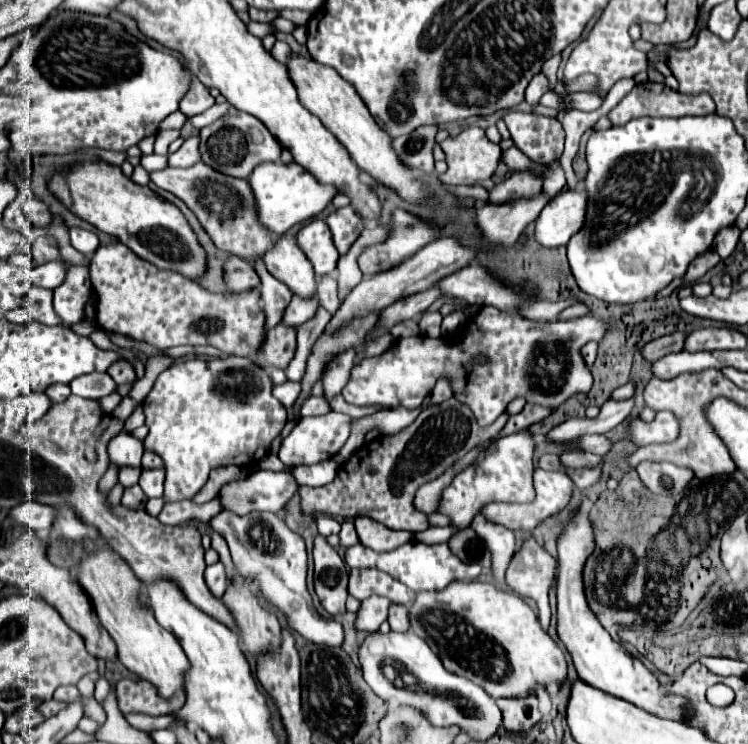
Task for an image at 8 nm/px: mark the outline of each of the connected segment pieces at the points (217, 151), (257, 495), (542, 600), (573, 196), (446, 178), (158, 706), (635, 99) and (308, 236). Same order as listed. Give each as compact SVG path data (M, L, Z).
M230 107L228 115L224 115L216 123L212 123L212 125L208 125L200 131L202 161L206 165L210 165L212 169L216 169L220 173L226 173L226 175L232 175L232 177L248 179L256 165L260 165L264 161L278 161L280 151L282 151L282 145L266 129L266 125L262 121L258 121L252 115L240 113L234 107Z
M258 471L242 481L232 481L222 487L220 499L224 509L246 515L254 509L280 513L296 493L298 483L290 473Z
M534 537L526 539L522 551L518 551L506 571L508 587L520 595L534 599L540 617L548 617L548 591L556 581L556 559L536 543Z
M562 189L536 219L534 235L544 247L566 245L586 219L586 191Z
M468 127L460 135L444 139L440 147L446 153L448 171L438 179L450 185L472 185L492 177L502 153L480 127Z
M142 679L118 681L118 705L122 713L146 713L146 715L170 715L174 709L182 709L186 701L184 693L178 693L174 701L166 701L154 693L154 685Z
M646 81L646 83L636 83L634 89L608 113L608 119L618 119L618 125L624 125L636 117L686 117L686 115L710 115L710 113L716 113L716 107L708 93L682 95L666 87L664 83Z
M322 219L308 221L296 235L296 243L308 261L314 265L316 275L334 273L338 263L338 251L334 249L328 225Z

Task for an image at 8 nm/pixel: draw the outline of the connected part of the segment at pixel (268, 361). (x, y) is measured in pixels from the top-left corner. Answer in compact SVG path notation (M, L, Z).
M278 323L268 331L266 343L254 359L262 367L286 369L286 365L294 359L294 349L296 349L296 329Z

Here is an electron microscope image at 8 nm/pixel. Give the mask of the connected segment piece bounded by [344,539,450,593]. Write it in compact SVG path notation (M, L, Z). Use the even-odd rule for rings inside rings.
M414 539L400 545L394 551L388 551L388 553L378 553L378 551L372 551L370 547L364 547L364 545L352 545L344 553L344 561L350 567L376 567L376 569L392 575L400 583L408 585L408 589L412 589L416 593L418 591L438 591L438 589L444 589L450 583L450 581L446 581L444 549L449 549L447 543L426 545L426 543L420 543L420 541L414 541Z

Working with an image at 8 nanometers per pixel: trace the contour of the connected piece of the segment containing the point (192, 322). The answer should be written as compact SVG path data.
M122 243L104 245L94 253L90 263L90 281L98 293L98 327L110 333L122 333L140 341L148 341L158 349L168 349L176 345L212 345L226 355L252 357L254 353L258 353L266 337L266 315L260 307L260 289L224 295L212 293L200 287L198 283L190 283L180 273L170 273L166 269L150 265L148 261L142 261L134 255L132 249L128 249Z

